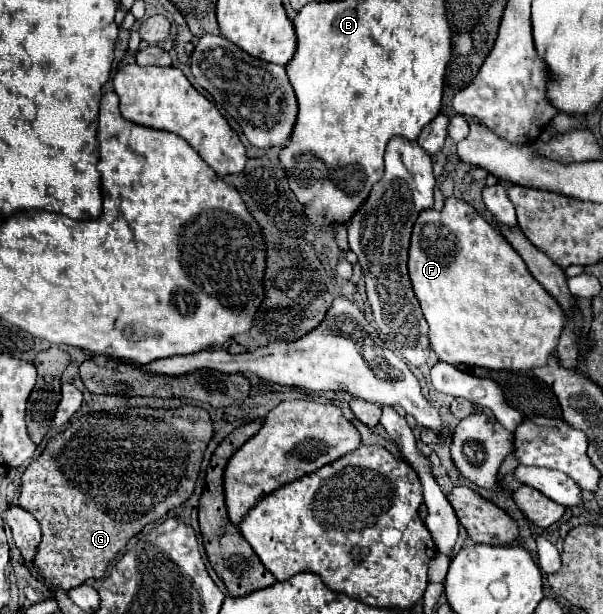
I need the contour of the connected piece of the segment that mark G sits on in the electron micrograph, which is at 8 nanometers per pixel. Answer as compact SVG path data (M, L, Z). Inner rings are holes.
M184 405L174 411L136 407L82 415L50 439L42 455L22 473L18 497L18 503L22 503L42 527L42 541L34 557L42 585L46 589L54 587L68 591L88 579L102 579L106 567L134 535L146 525L162 519L170 509L176 509L192 495L212 433L208 411Z

